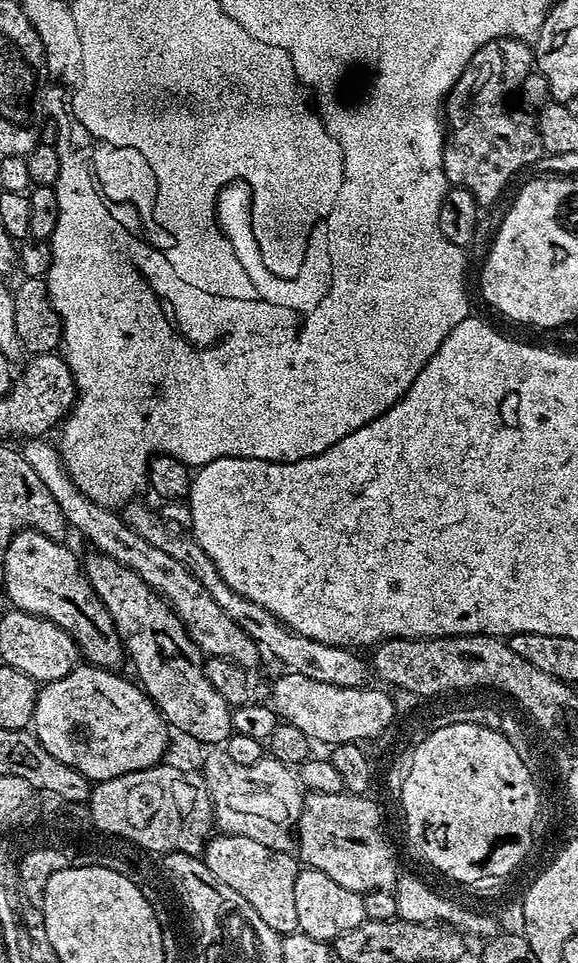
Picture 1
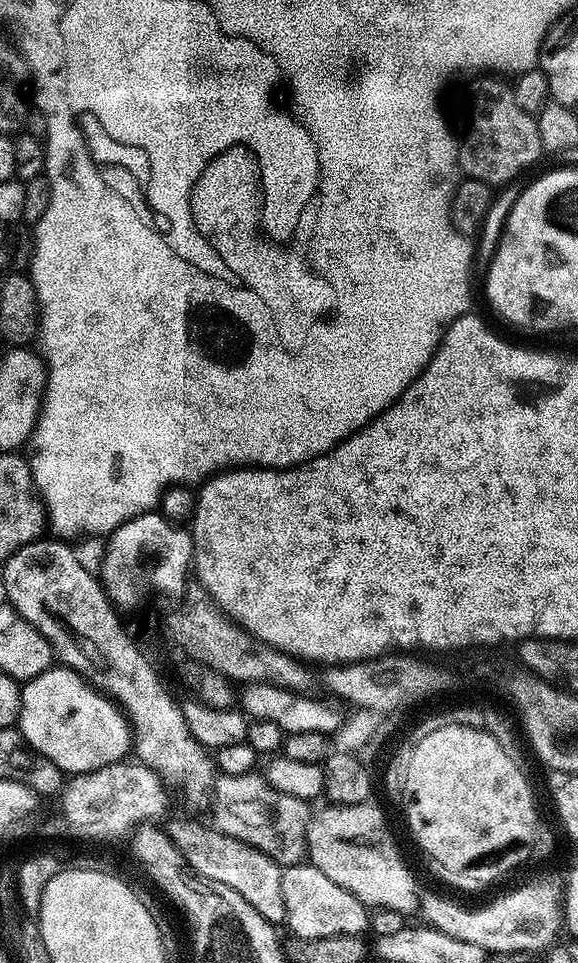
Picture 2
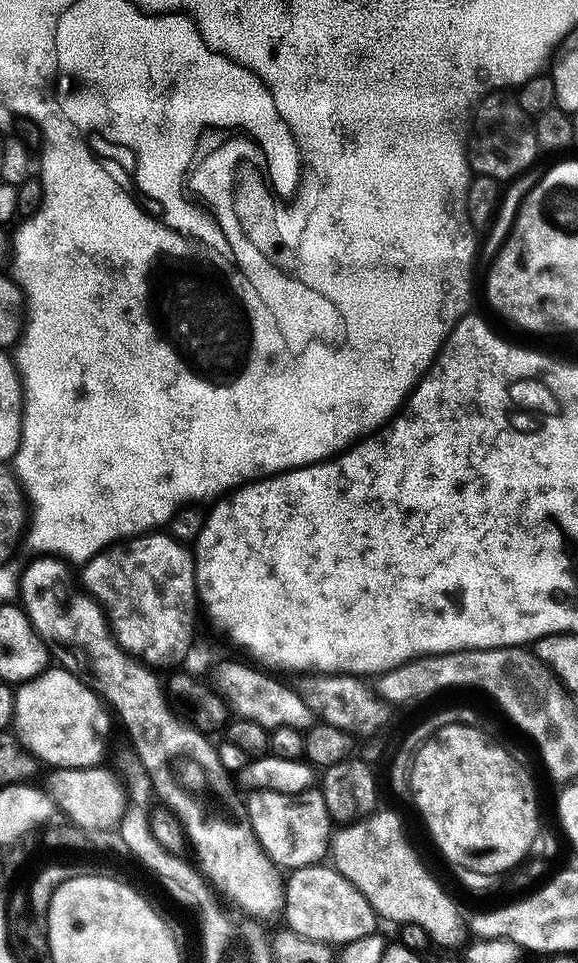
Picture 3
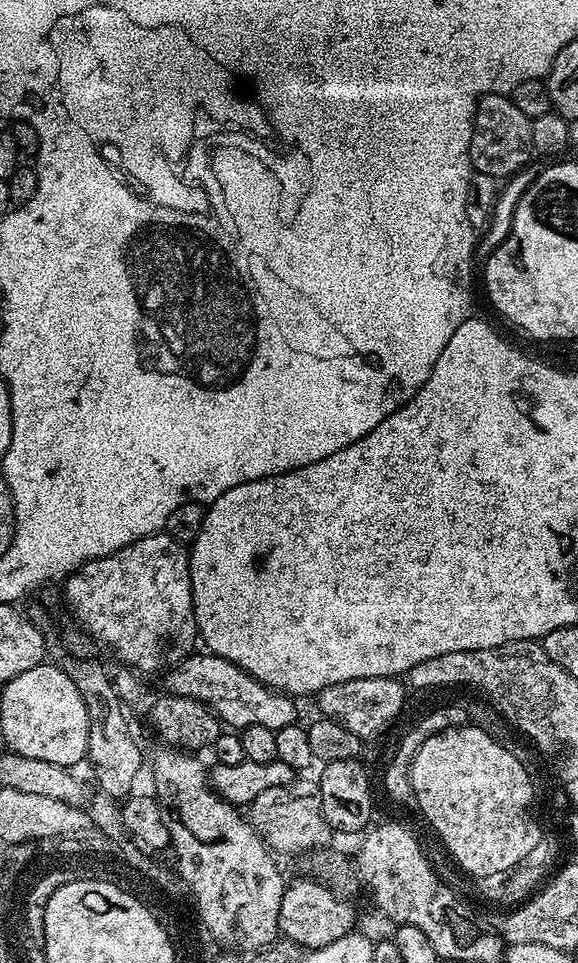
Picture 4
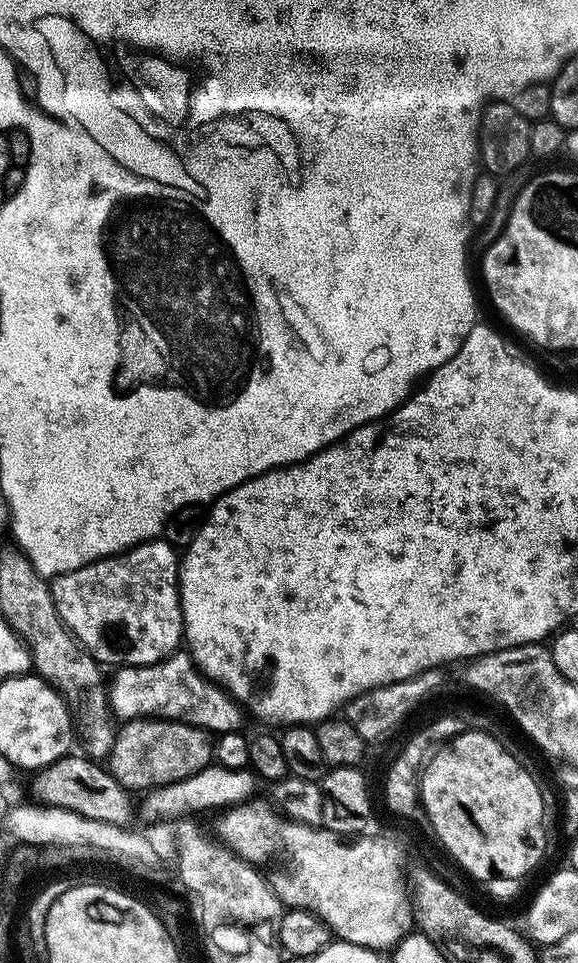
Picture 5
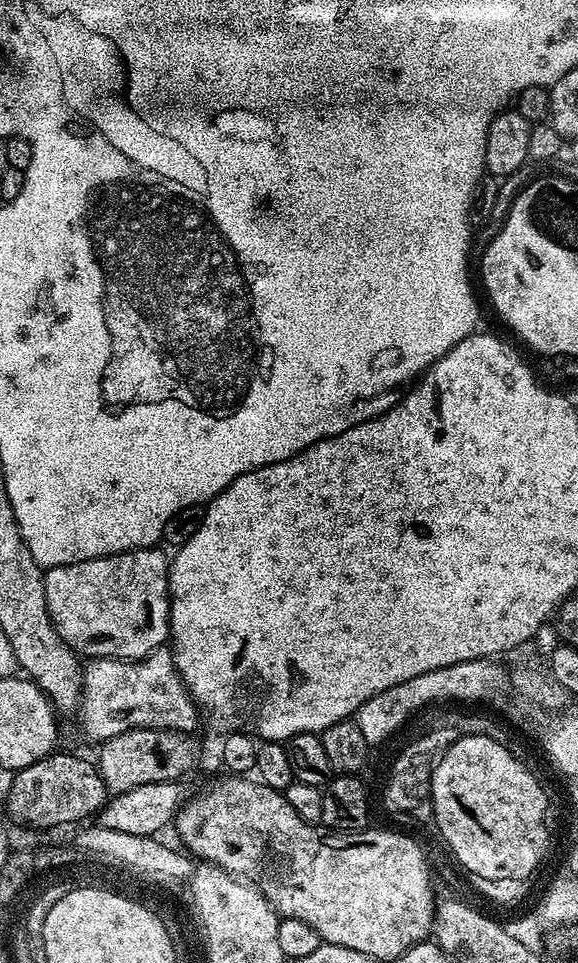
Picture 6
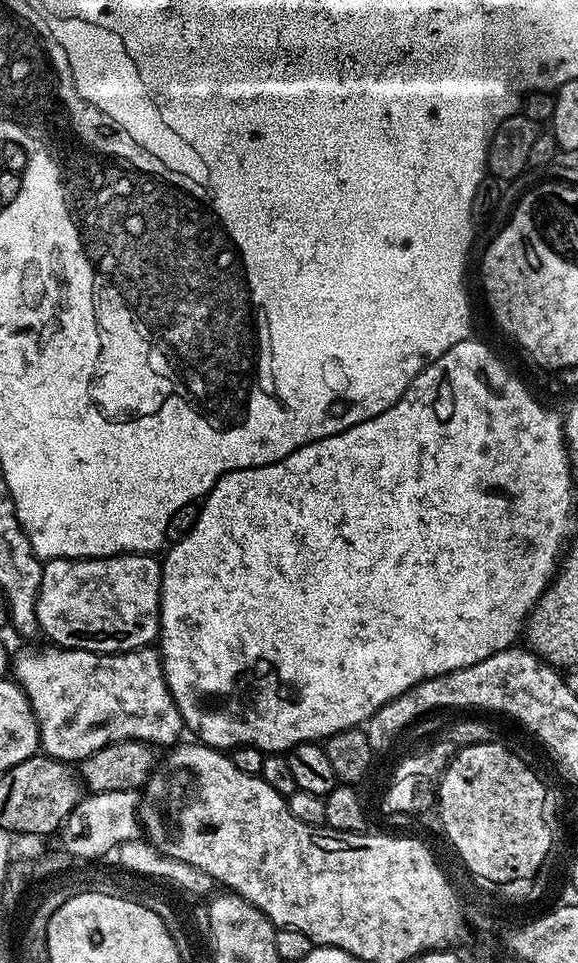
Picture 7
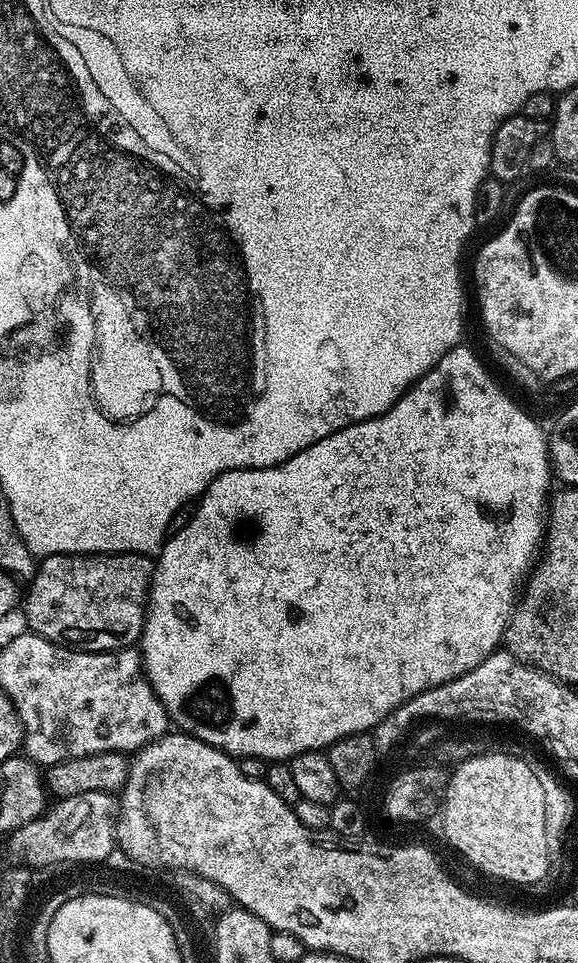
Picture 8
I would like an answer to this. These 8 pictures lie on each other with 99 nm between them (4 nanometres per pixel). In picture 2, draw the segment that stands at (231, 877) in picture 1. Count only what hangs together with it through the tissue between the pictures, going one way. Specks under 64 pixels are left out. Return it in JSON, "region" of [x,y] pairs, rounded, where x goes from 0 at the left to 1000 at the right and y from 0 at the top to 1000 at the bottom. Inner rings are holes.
{"region":[[[315,852],[287,860],[287,865],[301,879],[320,889],[343,908],[353,912],[381,916],[384,920],[408,924],[453,951],[476,962],[495,956],[495,933],[488,933],[488,908],[491,901],[474,891],[453,887],[439,879],[419,874],[389,864],[379,864],[372,858],[360,860],[339,852]]]}

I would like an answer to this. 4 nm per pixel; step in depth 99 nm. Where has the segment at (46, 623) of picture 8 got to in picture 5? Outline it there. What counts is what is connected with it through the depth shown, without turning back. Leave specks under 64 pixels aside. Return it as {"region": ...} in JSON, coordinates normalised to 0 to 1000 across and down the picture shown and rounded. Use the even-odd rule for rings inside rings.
{"region":[[[272,559],[237,565],[204,577],[180,577],[135,592],[95,599],[88,603],[93,629],[112,651],[147,676],[185,692],[246,692],[272,690],[313,672],[318,663],[318,641],[311,617],[313,578],[289,561]]]}

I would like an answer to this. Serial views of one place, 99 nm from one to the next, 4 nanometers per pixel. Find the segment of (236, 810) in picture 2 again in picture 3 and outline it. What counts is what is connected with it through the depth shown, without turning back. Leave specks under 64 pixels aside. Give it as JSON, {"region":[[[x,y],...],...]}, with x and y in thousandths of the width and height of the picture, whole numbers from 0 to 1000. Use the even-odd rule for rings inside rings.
{"region":[[[552,817],[531,818],[522,825],[481,825],[479,822],[431,821],[426,850],[446,870],[453,883],[486,903],[528,901],[552,897],[569,888],[571,867],[578,853],[564,841],[564,829]]]}

